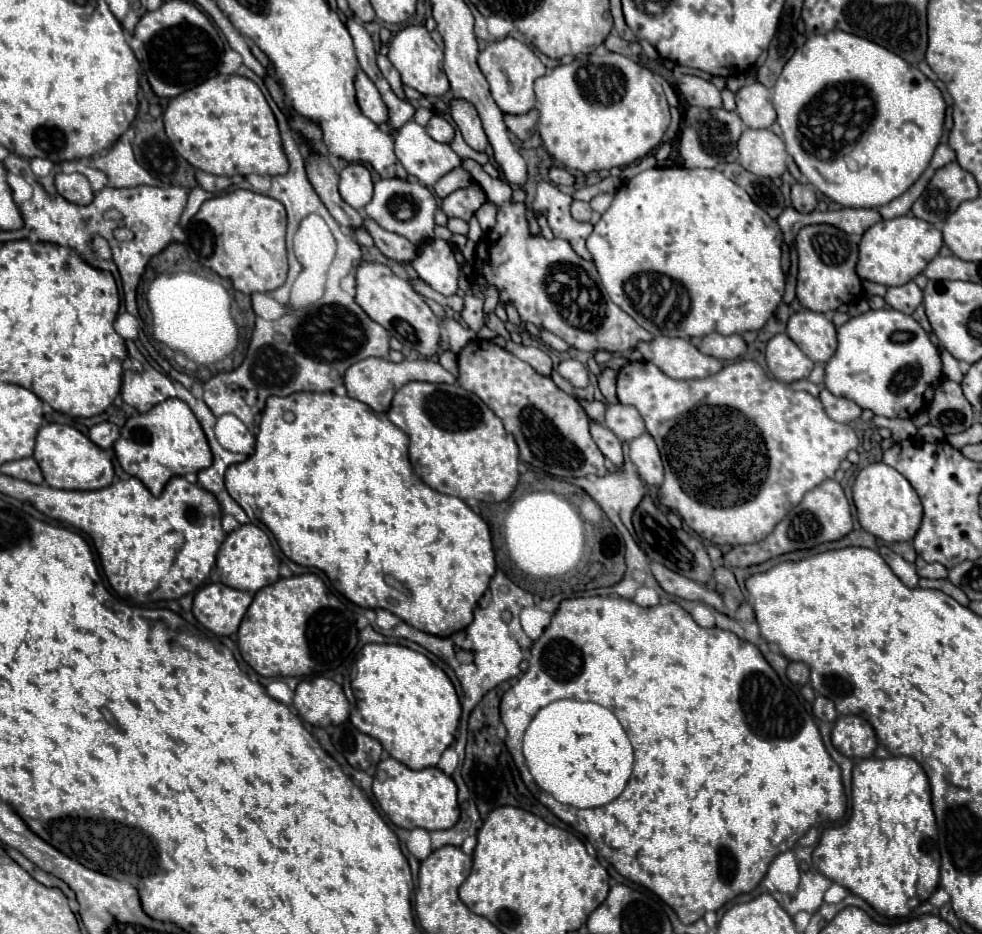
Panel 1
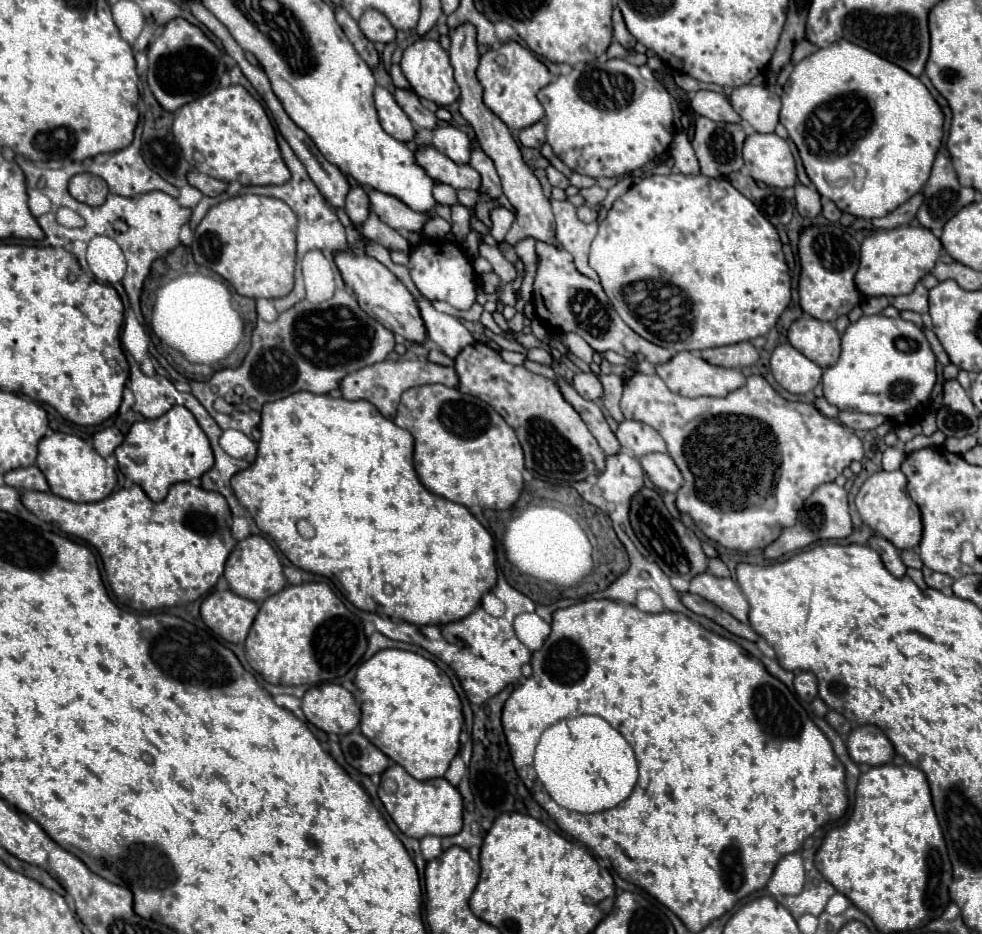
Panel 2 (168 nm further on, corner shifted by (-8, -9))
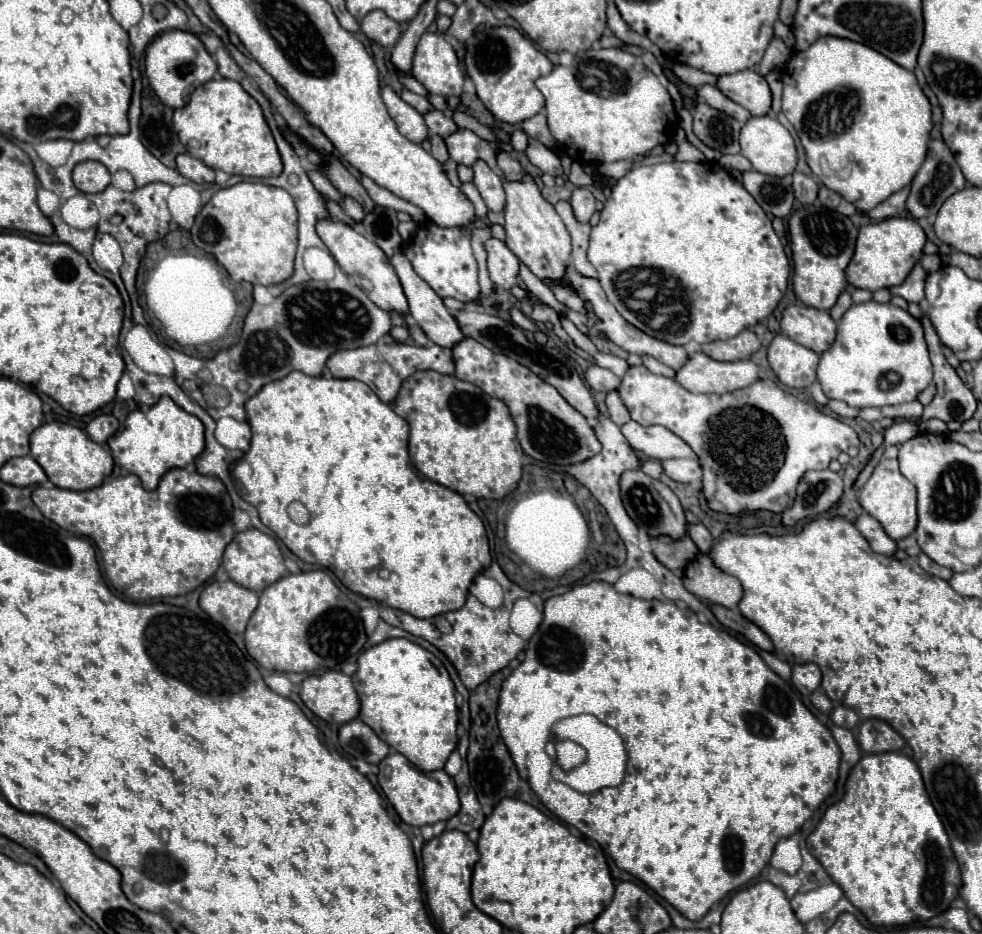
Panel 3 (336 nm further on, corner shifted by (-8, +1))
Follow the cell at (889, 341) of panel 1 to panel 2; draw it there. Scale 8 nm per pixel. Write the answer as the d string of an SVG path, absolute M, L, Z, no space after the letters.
M882 314L862 316L858 322L850 324L842 334L842 354L838 362L824 370L822 386L824 398L838 406L840 410L854 410L864 414L882 414L894 424L914 424L922 418L932 388L936 384L936 356L924 336L924 332L902 318L886 318Z

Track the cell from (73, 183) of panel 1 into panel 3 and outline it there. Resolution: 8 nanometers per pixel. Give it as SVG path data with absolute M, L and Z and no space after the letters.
M82 162L74 168L72 176L82 192L102 192L110 184L110 172L100 162Z

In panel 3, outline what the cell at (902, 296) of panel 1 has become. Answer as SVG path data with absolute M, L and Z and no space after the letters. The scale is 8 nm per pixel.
M916 264L912 272L908 274L908 278L900 286L892 286L890 292L894 296L902 296L906 302L922 302L924 300L924 280L926 280L926 272L920 264Z

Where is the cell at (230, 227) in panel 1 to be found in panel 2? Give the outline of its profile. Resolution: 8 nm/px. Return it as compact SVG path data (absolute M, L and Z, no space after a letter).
M254 194L236 196L208 210L194 232L190 250L196 264L220 274L240 296L282 298L290 294L294 286L296 216L290 206L278 198Z

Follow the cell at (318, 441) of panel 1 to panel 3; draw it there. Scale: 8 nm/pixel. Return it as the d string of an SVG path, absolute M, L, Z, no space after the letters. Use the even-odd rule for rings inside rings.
M298 370L290 372L288 376L284 376L280 380L274 380L274 382L268 382L266 386L262 386L256 396L246 400L244 408L248 414L246 422L252 428L252 442L250 442L250 450L236 462L236 468L232 470L234 486L236 486L236 492L248 504L256 506L262 524L268 526L290 548L292 554L296 554L300 560L304 560L308 564L320 564L320 566L332 570L338 576L338 580L352 592L368 596L378 602L384 602L390 608L404 610L416 618L432 618L432 616L438 616L438 614L444 614L450 610L460 610L464 606L466 594L468 594L468 588L470 588L474 576L480 572L480 568L488 566L492 560L488 540L486 540L486 530L484 530L482 520L470 510L470 506L458 492L452 492L450 488L444 488L442 484L422 478L412 468L410 458L408 458L408 422L404 418L400 418L388 404L384 404L360 380L352 380L352 378L340 380L340 378L324 378L324 376L314 378L314 376L308 376ZM294 500L300 500L310 512L310 522L304 526L292 522L290 516L286 514L286 506Z

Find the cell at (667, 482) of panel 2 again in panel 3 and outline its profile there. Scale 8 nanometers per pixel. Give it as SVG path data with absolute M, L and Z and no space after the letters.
M664 460L664 472L676 482L700 482L702 480L702 466L698 460Z

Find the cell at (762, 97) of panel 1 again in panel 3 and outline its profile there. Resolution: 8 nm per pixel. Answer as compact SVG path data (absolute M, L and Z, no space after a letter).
M742 70L734 74L718 76L716 86L724 96L734 100L736 104L748 108L754 116L764 116L770 110L772 94L764 80L764 76L754 70Z

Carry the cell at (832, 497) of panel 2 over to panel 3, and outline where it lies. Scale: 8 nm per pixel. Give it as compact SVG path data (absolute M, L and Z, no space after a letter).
M832 470L806 472L798 484L792 506L782 514L784 524L796 524L802 518L814 518L836 506L842 498L842 478Z

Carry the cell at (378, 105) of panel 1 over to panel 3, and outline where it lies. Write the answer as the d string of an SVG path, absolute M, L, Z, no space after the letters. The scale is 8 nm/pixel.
M390 86L382 88L382 100L402 136L406 136L414 144L422 144L424 140L428 140L428 126L422 114L408 106Z

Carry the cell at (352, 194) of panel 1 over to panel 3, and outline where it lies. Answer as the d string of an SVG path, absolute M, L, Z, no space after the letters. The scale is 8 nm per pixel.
M344 198L342 204L344 204L344 212L348 214L348 218L352 218L356 224L360 224L362 218L364 218L362 206L360 206L356 200L352 200L352 198Z

